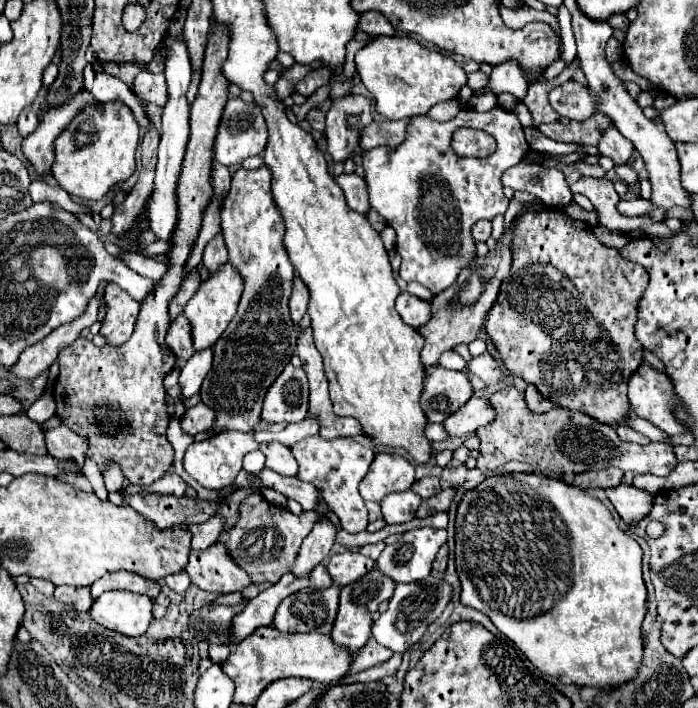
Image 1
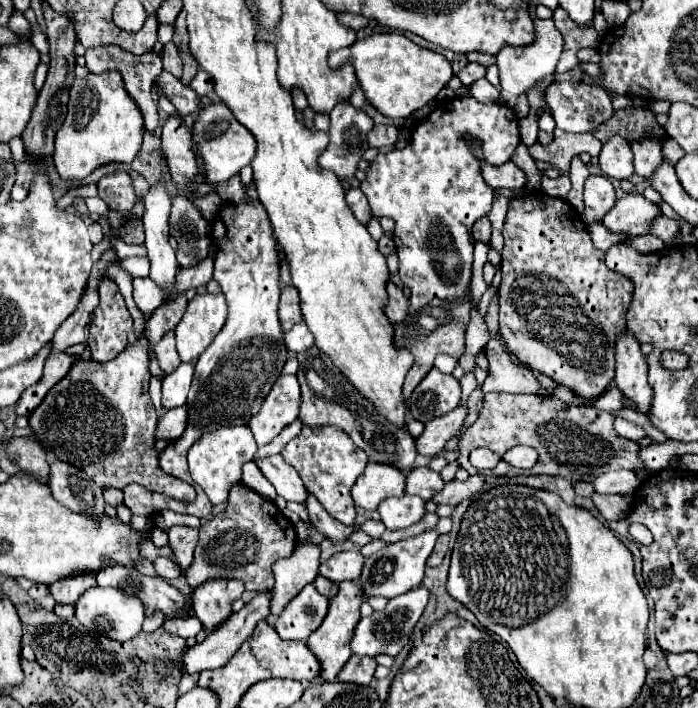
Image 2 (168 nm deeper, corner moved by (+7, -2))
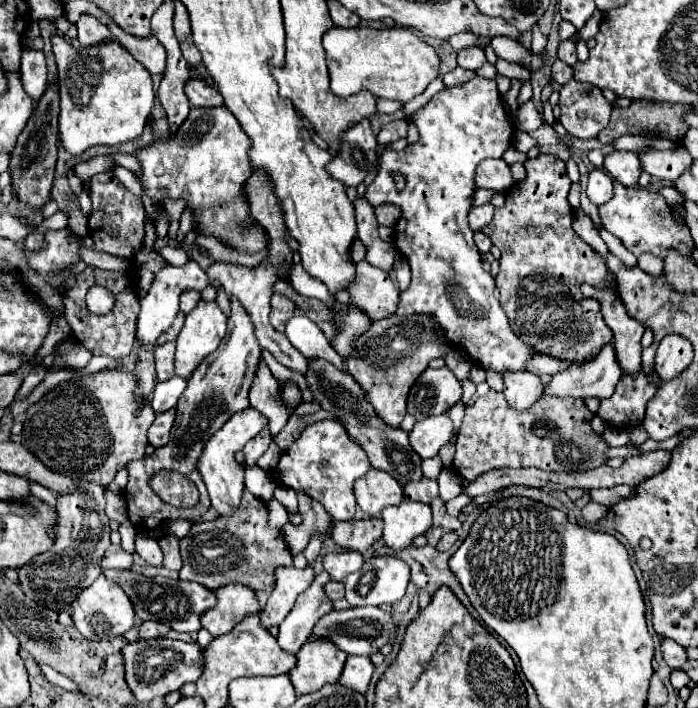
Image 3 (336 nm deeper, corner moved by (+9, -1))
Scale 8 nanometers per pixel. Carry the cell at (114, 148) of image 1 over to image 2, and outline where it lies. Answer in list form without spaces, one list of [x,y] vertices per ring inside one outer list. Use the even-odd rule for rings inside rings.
[[[117,70],[101,74],[89,72],[87,78],[75,78],[69,86],[67,108],[69,112],[57,130],[53,152],[53,162],[61,178],[81,180],[101,164],[133,162],[143,140],[143,114],[125,90],[123,78]]]

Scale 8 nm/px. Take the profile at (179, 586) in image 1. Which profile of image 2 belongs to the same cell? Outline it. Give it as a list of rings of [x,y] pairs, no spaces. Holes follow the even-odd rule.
[[[157,558],[153,562],[153,566],[155,566],[157,576],[161,576],[165,580],[173,580],[173,578],[177,578],[181,574],[181,568],[173,560],[169,560],[169,558]]]

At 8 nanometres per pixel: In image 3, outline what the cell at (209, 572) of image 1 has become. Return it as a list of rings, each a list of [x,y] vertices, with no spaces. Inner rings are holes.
[[[225,585],[213,593],[217,597],[217,605],[215,609],[207,609],[201,617],[203,629],[207,629],[213,637],[229,633],[245,615],[261,611],[255,593],[245,585]]]

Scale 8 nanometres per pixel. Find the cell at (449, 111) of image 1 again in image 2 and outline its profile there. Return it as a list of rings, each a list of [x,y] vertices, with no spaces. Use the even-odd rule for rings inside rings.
[[[379,124],[369,132],[371,148],[393,148],[395,142],[397,142],[397,126],[393,124]]]

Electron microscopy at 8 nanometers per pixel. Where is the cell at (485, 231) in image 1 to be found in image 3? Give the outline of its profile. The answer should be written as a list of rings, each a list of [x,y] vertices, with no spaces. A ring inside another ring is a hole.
[[[485,203],[485,205],[481,205],[481,207],[473,207],[473,209],[469,211],[469,227],[471,227],[473,231],[481,231],[485,225],[491,223],[493,211],[495,211],[495,207],[493,207],[491,203]]]

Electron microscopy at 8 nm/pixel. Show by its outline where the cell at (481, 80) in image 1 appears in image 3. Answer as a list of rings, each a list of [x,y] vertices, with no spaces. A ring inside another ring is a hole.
[[[477,47],[463,49],[463,51],[457,53],[457,63],[459,63],[459,67],[463,67],[463,69],[477,71],[479,67],[483,67],[483,65],[487,63],[485,51],[483,51],[483,49],[477,49]]]

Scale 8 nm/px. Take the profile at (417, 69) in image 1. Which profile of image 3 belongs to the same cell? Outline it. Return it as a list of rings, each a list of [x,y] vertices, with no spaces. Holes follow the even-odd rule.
[[[333,27],[323,35],[323,47],[329,61],[331,91],[339,97],[367,89],[375,97],[407,103],[439,77],[441,61],[435,49],[403,27]]]

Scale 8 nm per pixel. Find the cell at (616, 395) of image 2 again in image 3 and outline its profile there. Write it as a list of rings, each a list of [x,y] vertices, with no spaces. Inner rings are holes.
[[[605,345],[597,357],[581,365],[569,365],[563,373],[553,375],[545,385],[545,395],[553,397],[611,397],[623,371],[615,359],[611,345]]]

